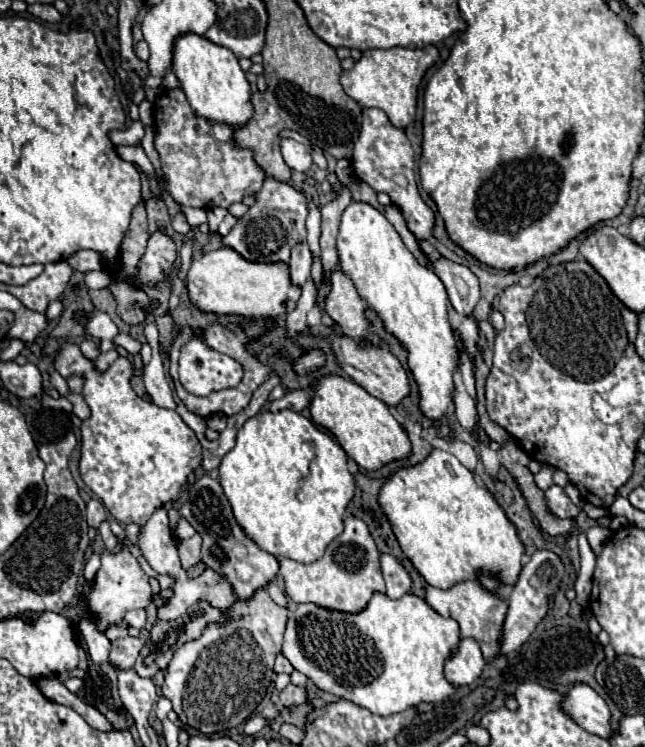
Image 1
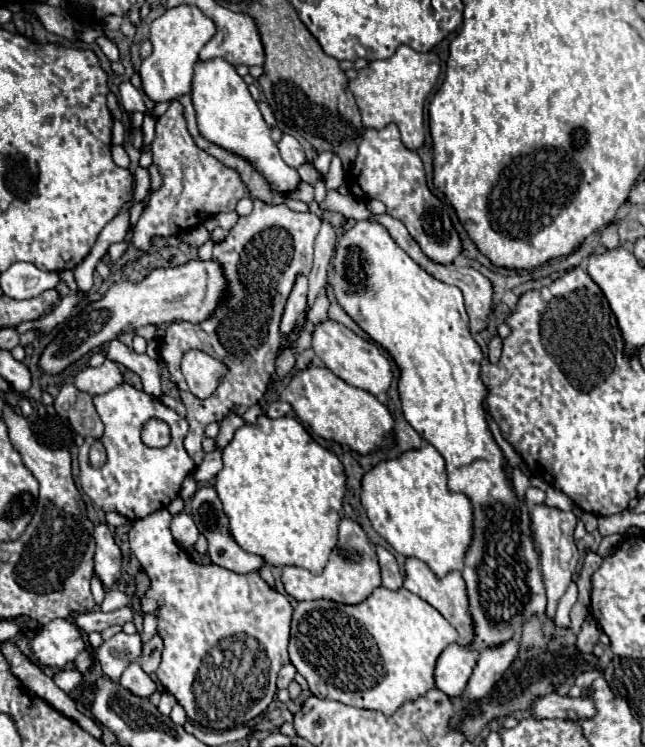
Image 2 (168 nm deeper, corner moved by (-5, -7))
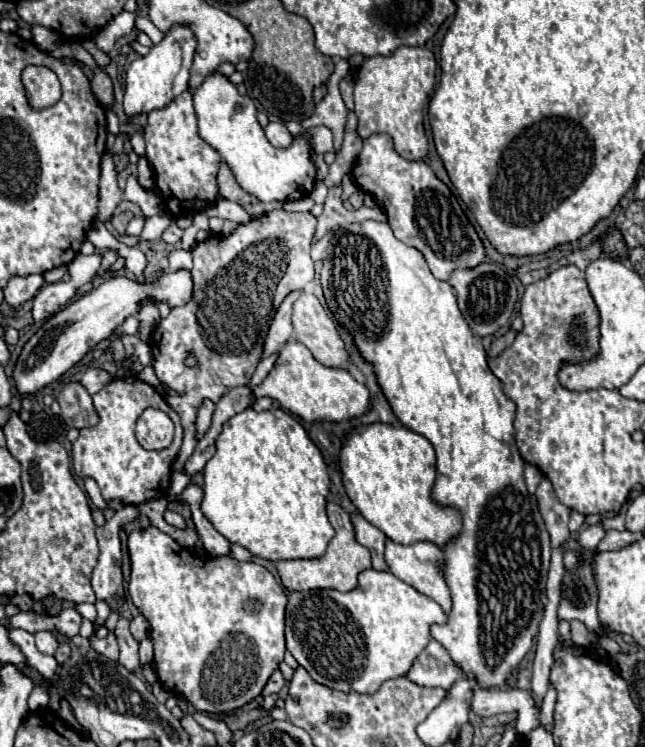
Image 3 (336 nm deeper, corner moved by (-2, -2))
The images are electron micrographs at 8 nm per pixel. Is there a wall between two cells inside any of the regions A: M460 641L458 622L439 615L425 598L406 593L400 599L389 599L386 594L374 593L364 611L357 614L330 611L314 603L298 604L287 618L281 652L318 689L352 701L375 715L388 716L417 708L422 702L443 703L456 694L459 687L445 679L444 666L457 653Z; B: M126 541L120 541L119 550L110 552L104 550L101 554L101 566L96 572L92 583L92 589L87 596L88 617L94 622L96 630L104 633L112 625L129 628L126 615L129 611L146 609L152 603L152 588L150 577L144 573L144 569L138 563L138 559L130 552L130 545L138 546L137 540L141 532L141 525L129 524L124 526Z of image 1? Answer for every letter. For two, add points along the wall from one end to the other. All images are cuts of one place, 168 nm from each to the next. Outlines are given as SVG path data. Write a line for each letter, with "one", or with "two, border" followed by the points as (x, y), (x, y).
A: one
B: one

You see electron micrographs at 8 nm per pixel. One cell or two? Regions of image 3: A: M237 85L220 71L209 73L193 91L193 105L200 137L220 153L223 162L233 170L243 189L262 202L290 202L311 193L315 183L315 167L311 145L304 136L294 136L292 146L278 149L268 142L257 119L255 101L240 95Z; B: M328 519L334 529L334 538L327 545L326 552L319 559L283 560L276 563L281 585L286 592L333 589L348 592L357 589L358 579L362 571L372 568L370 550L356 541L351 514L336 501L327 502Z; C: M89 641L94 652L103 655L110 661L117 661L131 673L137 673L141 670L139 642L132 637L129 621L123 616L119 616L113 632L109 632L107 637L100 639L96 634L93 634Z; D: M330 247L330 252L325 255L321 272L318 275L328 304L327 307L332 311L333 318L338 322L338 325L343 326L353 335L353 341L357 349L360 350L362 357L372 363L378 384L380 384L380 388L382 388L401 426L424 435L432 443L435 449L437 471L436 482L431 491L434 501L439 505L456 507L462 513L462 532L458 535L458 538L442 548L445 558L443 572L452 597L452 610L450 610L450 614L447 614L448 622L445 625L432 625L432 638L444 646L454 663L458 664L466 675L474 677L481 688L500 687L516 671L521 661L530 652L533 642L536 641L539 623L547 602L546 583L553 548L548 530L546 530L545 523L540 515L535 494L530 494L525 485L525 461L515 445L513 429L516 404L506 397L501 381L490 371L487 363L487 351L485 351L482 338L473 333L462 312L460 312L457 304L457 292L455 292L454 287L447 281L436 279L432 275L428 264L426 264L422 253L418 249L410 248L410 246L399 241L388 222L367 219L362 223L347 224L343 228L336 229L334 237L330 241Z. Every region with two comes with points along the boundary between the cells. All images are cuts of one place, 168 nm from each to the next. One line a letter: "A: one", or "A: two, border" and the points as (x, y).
A: one
B: one
C: two, border (113, 631), (118, 646), (117, 662)
D: one

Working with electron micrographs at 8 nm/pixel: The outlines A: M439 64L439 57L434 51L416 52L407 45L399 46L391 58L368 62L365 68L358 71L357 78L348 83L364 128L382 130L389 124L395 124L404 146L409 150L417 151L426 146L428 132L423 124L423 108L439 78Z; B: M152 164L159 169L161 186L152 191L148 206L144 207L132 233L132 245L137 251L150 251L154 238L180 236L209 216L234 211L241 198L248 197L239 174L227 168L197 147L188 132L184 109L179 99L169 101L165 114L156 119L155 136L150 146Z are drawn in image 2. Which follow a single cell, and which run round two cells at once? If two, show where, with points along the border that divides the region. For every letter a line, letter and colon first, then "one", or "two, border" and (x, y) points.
A: one
B: one

